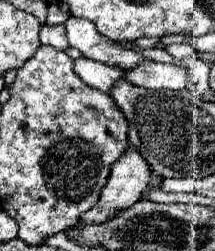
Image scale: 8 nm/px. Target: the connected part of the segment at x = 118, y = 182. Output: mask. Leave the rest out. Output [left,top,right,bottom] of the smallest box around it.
[80,146,152,224]

